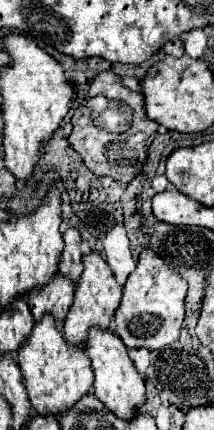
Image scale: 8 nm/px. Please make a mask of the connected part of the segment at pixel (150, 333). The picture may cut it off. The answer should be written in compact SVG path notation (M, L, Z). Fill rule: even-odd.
M142 250L136 270L124 284L124 296L116 308L116 332L128 348L160 350L178 340L184 320L184 298L188 284L152 250Z

